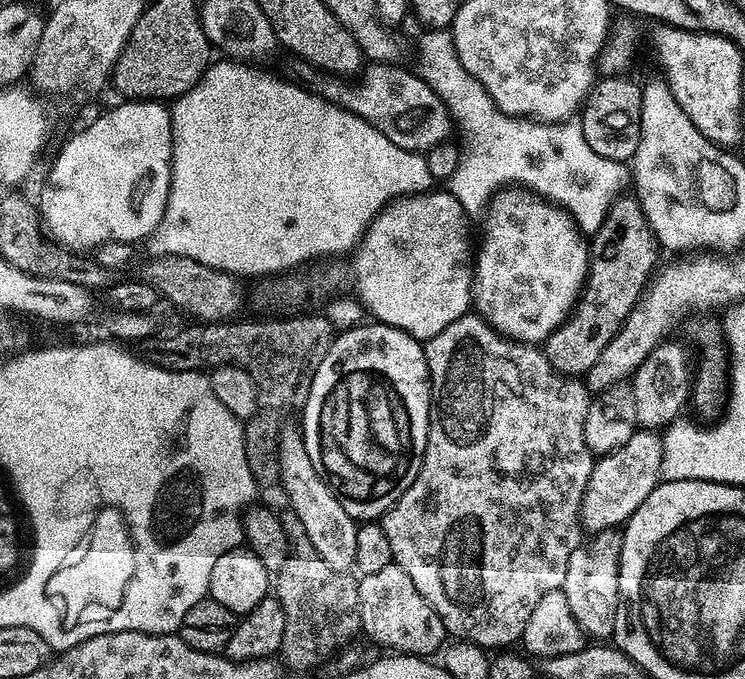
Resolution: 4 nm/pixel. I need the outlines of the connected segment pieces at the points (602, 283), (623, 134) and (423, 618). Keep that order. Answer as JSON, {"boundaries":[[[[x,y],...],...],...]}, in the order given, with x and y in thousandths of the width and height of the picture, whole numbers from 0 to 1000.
{"boundaries":[[[[834,287],[821,296],[821,305],[804,325],[805,337],[792,353],[793,387],[789,408],[766,467],[745,483],[730,499],[728,517],[746,548],[769,557],[783,555],[803,533],[803,521],[813,515],[813,504],[830,492],[838,471],[860,440],[862,429],[871,414],[870,399],[875,381],[883,373],[883,359],[875,336],[867,327],[859,296],[847,287]]],[[[816,109],[805,116],[796,122],[795,133],[781,155],[776,181],[797,227],[808,227],[808,233],[834,239],[847,237],[859,202],[860,125],[842,118],[838,109]]],[[[529,828],[513,834],[507,845],[483,848],[481,854],[481,881],[483,882],[483,904],[487,935],[494,935],[505,948],[511,948],[515,957],[549,966],[579,968],[589,962],[599,947],[599,926],[593,910],[561,875],[561,863],[550,857],[550,845],[540,839]]]]}

